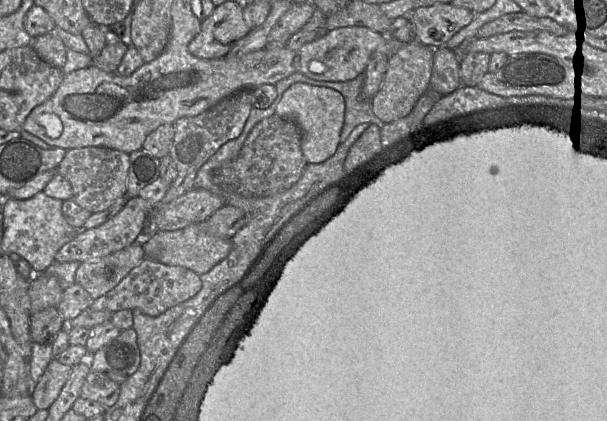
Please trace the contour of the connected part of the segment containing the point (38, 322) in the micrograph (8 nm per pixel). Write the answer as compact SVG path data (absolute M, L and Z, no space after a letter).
M47 308L30 315L30 338L33 343L51 345L57 334L64 330L65 321L56 308Z

